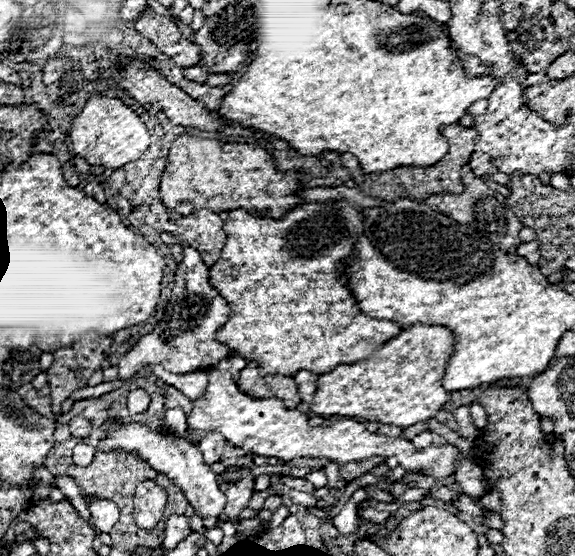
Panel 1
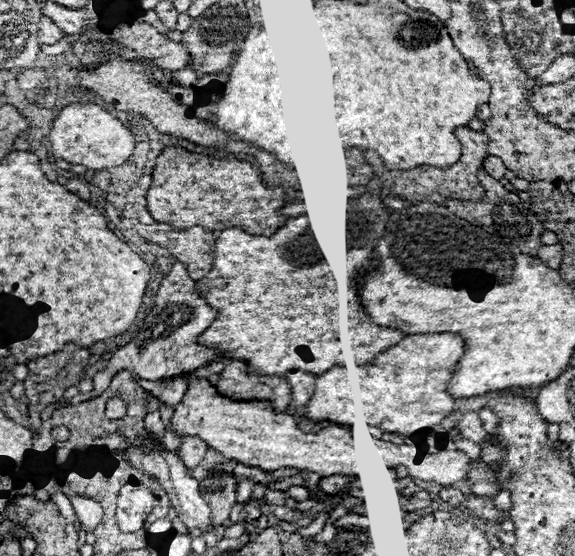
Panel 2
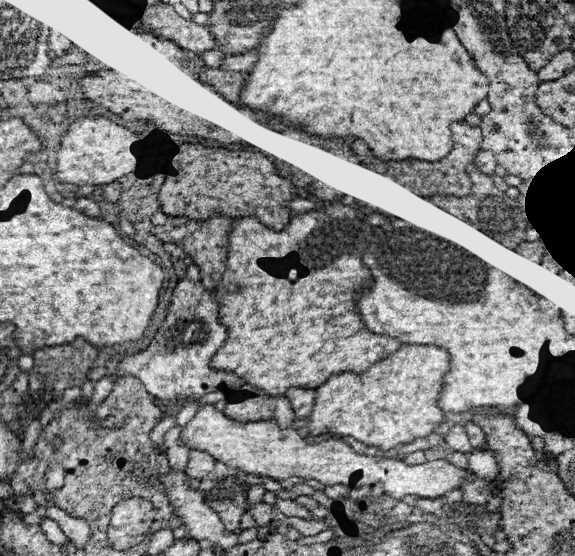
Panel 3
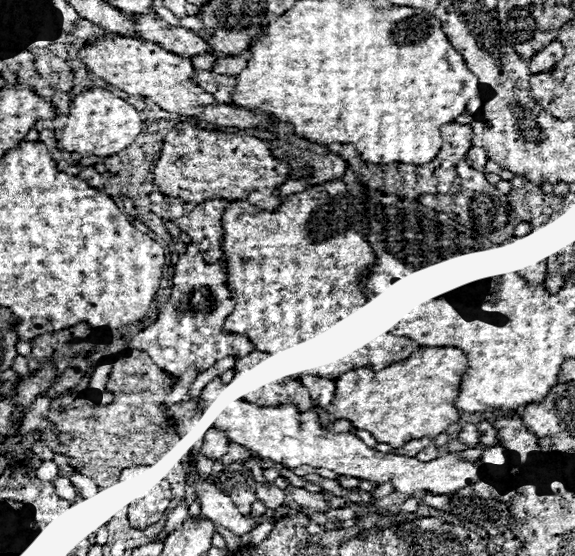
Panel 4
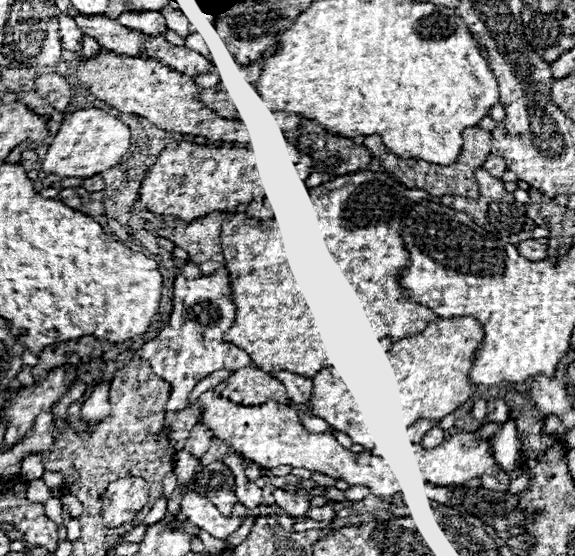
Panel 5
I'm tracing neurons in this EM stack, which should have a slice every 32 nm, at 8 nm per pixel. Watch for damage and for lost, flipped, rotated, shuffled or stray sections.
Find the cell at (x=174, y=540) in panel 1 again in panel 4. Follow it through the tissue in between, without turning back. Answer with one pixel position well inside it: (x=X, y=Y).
(x=175, y=519)

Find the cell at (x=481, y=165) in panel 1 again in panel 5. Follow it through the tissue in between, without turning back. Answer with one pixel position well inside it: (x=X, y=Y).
(x=495, y=166)

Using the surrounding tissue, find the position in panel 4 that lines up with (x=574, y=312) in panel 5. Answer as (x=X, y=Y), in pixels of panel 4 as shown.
(x=566, y=344)

